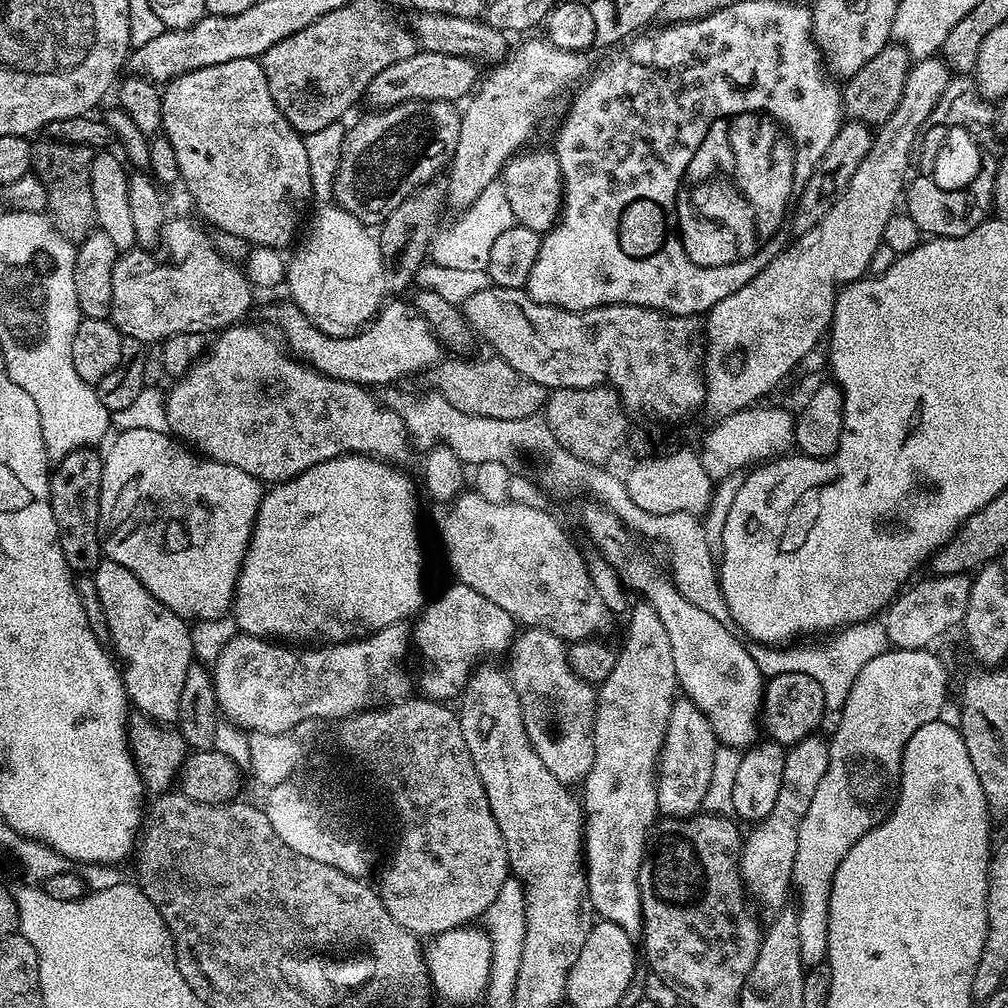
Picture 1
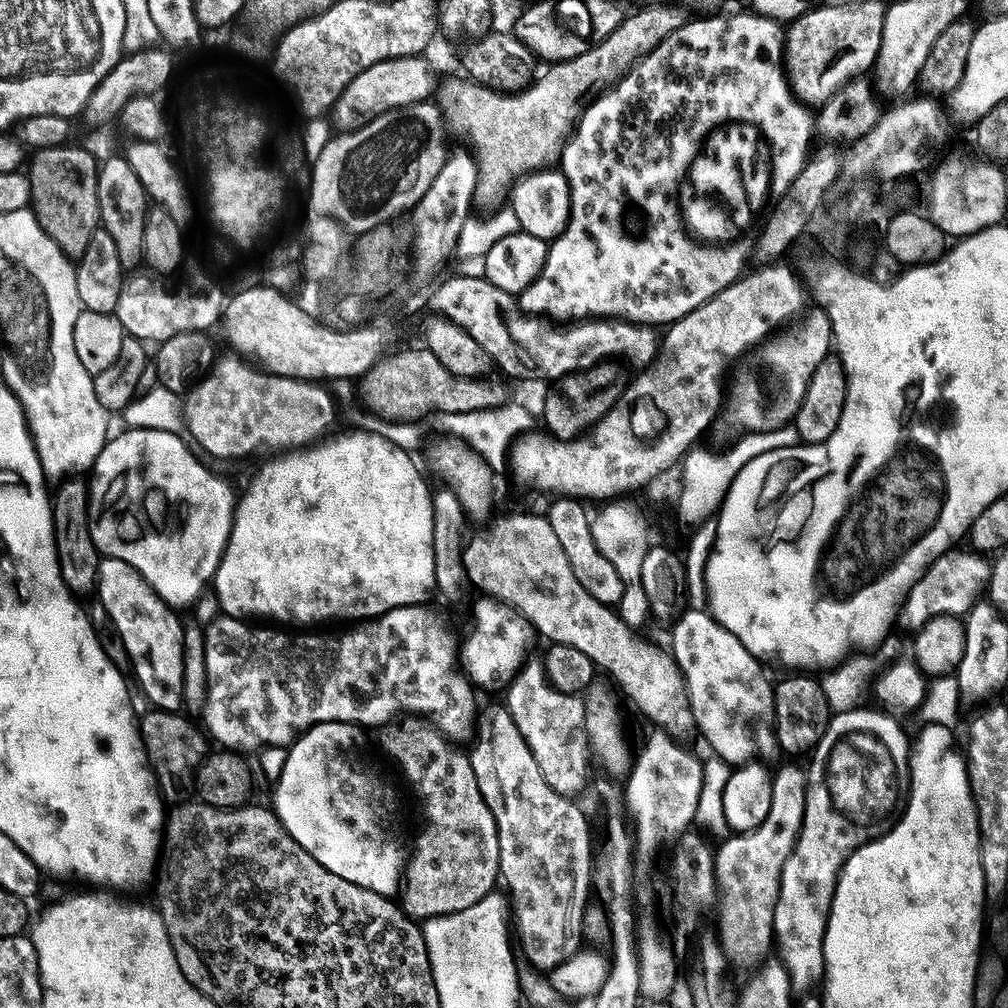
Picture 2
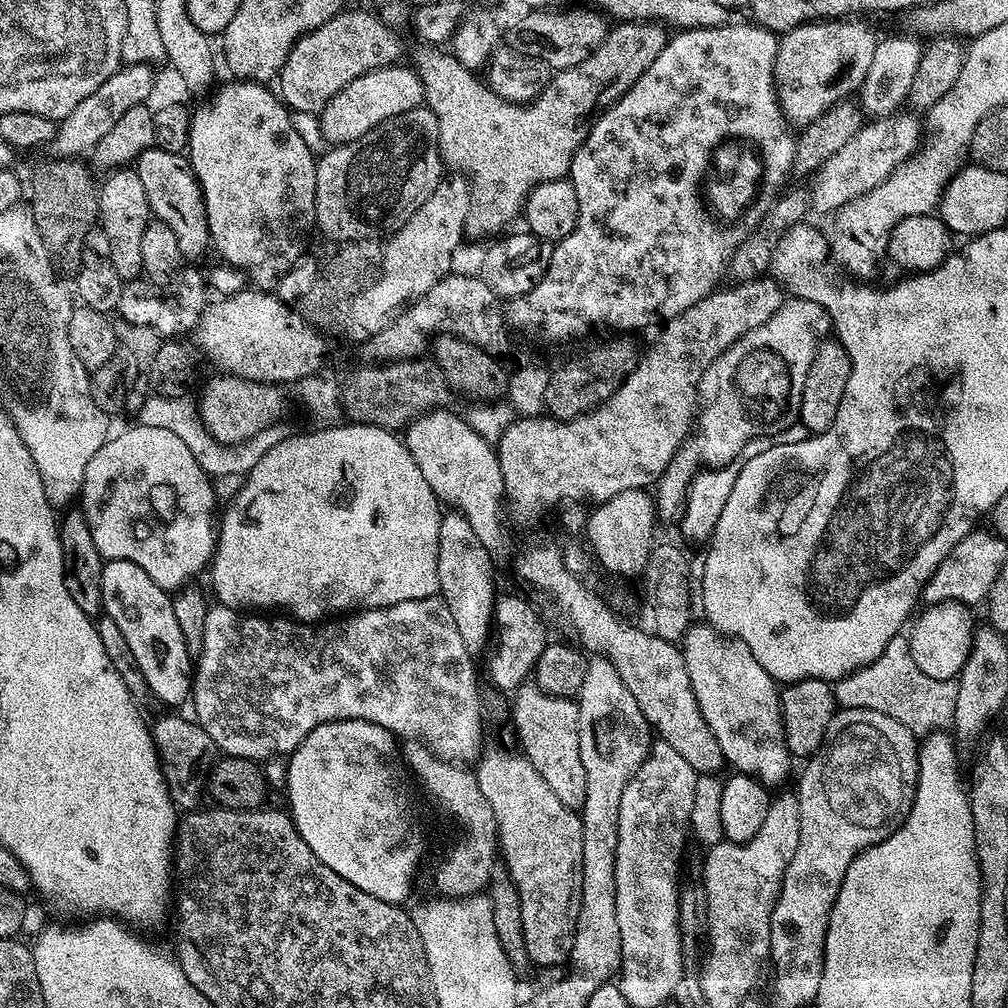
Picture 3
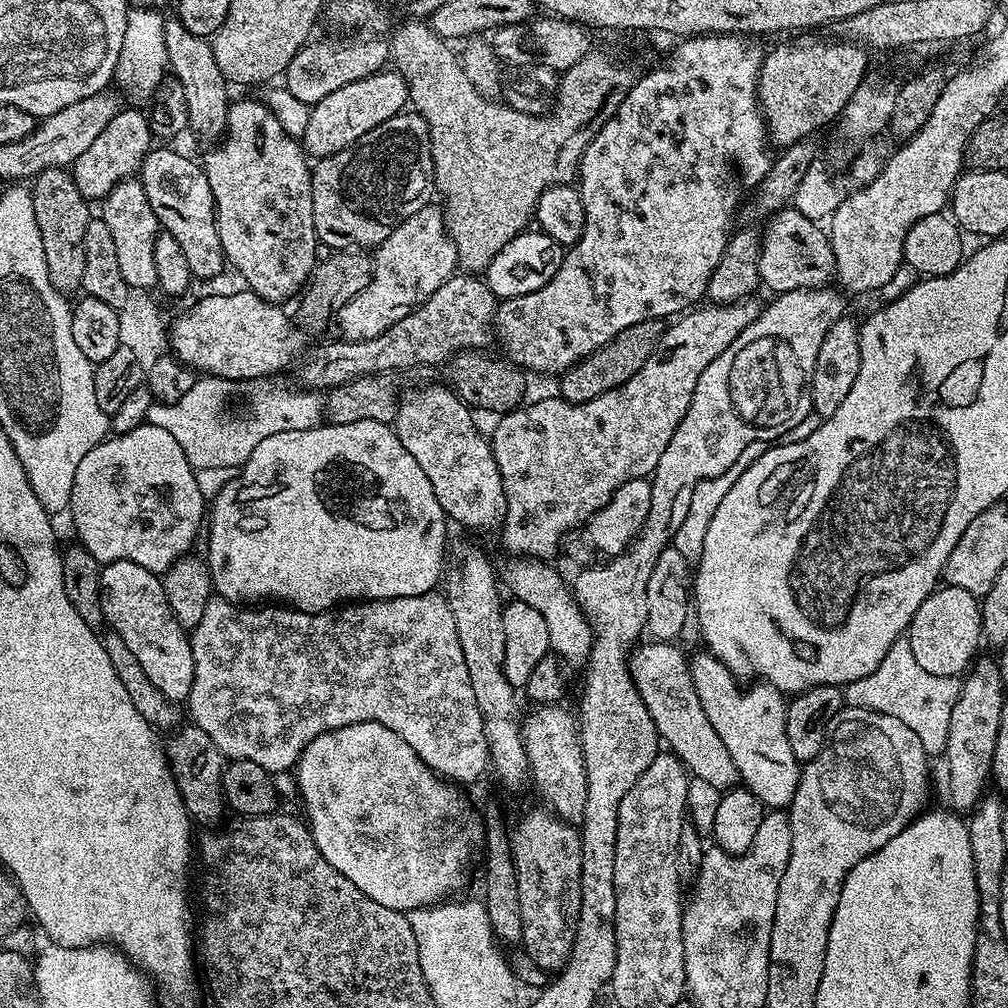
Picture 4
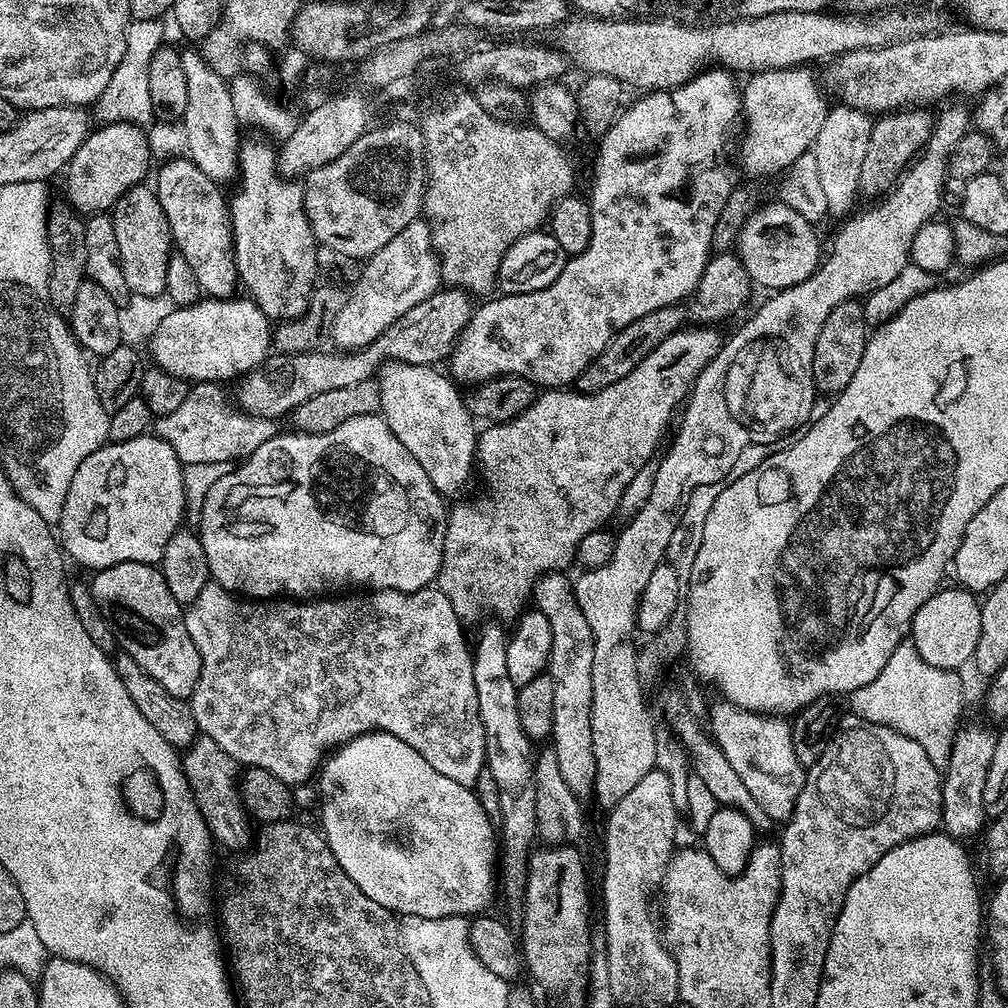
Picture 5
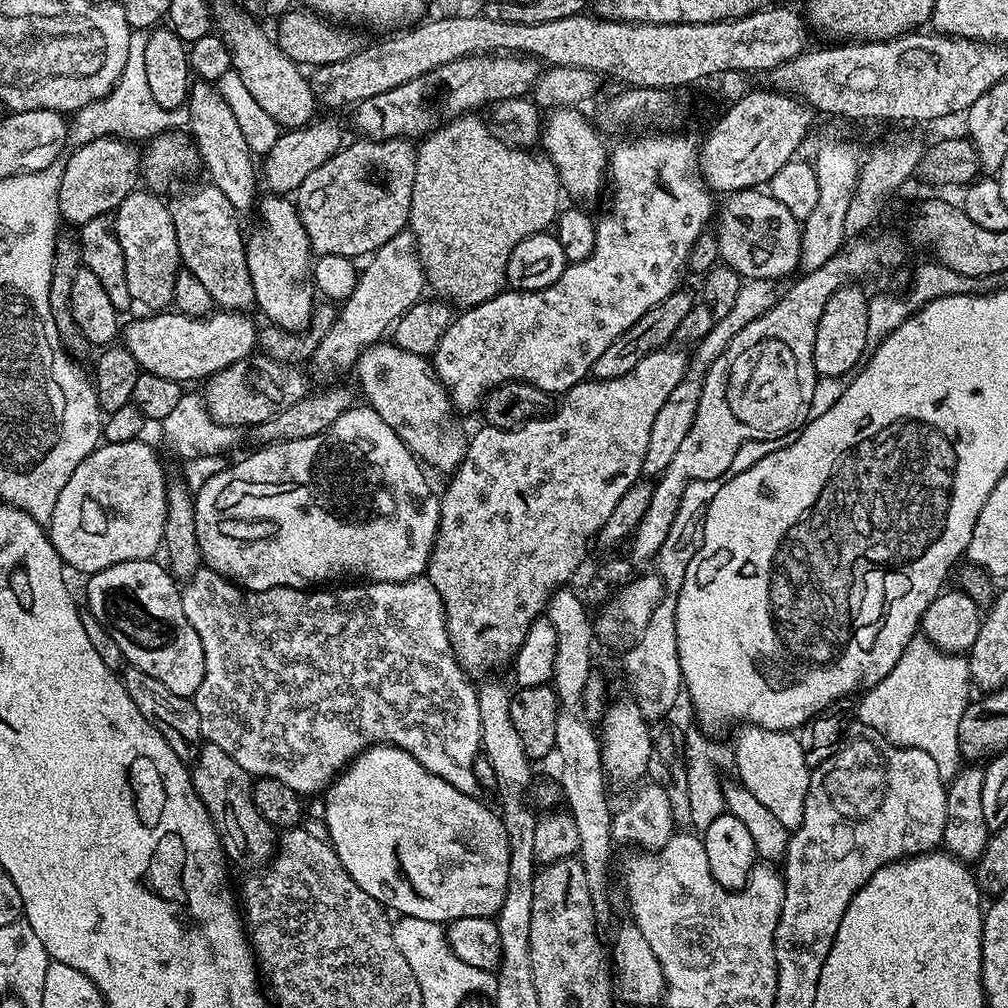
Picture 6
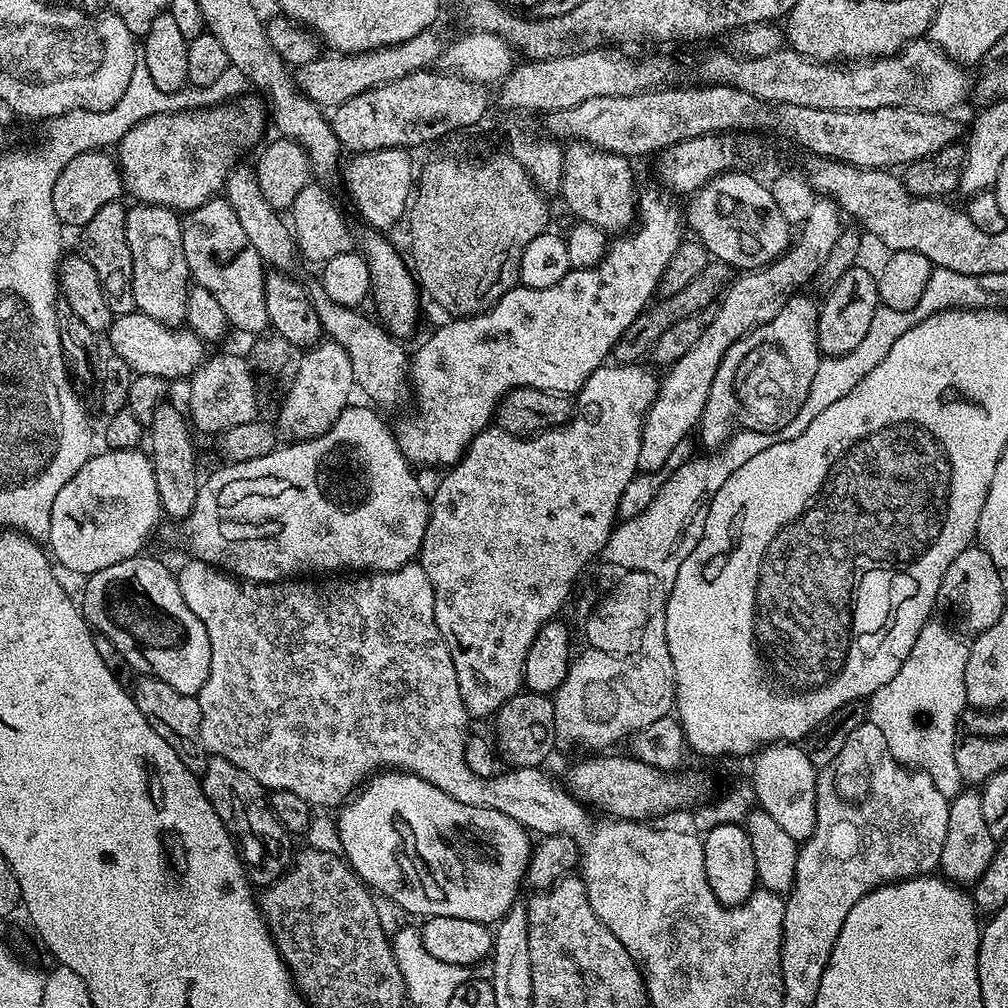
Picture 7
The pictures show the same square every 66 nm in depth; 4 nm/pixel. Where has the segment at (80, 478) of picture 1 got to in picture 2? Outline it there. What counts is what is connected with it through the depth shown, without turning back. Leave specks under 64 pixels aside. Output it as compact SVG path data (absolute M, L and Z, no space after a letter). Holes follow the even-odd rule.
M80 478L65 479L64 486L57 492L55 489L52 500L52 521L54 522L56 553L62 570L62 578L73 594L81 594L80 592L91 593L95 589L102 557L100 551L94 546L94 538L90 534L88 480L76 479Z

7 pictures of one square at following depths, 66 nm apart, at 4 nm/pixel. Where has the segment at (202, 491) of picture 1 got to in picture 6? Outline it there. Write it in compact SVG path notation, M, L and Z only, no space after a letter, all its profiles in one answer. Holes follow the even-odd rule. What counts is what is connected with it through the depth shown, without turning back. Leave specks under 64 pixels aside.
M143 439L117 444L101 443L77 466L74 474L70 474L70 482L62 486L62 494L58 494L58 502L54 502L54 514L52 521L46 525L46 531L69 569L77 568L83 574L91 574L118 562L151 560L157 555L156 551L161 551L166 530L168 480L159 454L144 443Z

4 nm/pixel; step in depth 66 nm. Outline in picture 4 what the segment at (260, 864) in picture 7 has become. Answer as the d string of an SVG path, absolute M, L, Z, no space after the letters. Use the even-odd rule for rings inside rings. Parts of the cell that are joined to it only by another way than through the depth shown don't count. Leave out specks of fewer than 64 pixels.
M185 723L169 736L172 737L166 740L168 763L172 770L172 777L175 778L178 790L182 794L182 802L186 806L188 815L197 825L204 824L200 826L219 825L220 815L226 812L224 791L220 785L226 767L225 756L216 749L210 734L206 734L206 730L202 730L197 724Z

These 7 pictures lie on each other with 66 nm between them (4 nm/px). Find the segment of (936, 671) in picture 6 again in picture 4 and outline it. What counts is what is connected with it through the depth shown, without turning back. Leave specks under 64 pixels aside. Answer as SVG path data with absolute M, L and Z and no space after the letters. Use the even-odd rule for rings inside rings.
M896 648L894 650L894 654L890 656L890 658L886 658L886 662L883 662L884 668L882 670L878 670L878 674L872 673L872 678L867 680L866 682L862 682L860 684L860 690L862 690L862 694L860 694L860 698L858 700L864 700L864 708L869 708L871 712L880 712L883 708L890 708L890 710L896 710L896 708L892 708L892 706L888 706L888 704L892 704L892 702L886 702L886 706L878 700L878 696L884 692L886 696L892 696L892 688L894 688L894 682L896 680L918 680L916 682L916 688L920 688L924 694L922 694L922 698L920 698L920 706L916 708L918 712L922 712L922 714L918 714L918 716L904 716L906 718L905 725L910 726L910 730L918 730L918 742L922 742L922 746L924 747L925 752L928 753L929 757L936 758L943 753L944 747L946 746L946 742L948 741L948 731L950 730L950 714L954 710L954 702L956 699L952 697L952 684L950 682L946 682L946 677L938 677L934 674L934 678L932 678L932 674L928 674L922 667L914 666L914 662L912 662L914 658L910 658L910 651L906 652L906 648ZM900 656L900 658L898 658ZM894 662L896 664L900 664L900 666L908 666L906 670L902 670L902 674L894 674ZM912 670L918 670L918 674L912 674ZM918 676L918 678L916 678ZM928 696L930 696L930 702L928 702ZM930 712L930 714L928 714Z

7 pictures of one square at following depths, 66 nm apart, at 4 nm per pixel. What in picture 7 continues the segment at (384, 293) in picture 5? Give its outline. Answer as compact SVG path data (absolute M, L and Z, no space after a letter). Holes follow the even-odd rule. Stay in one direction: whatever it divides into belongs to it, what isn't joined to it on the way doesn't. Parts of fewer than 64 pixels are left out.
M321 342L305 351L302 366L298 374L291 377L288 393L284 396L284 405L280 408L280 417L274 420L281 437L292 442L312 440L315 436L329 432L334 422L349 407L348 400L354 393L354 370L350 370L350 358L346 350L335 342Z

